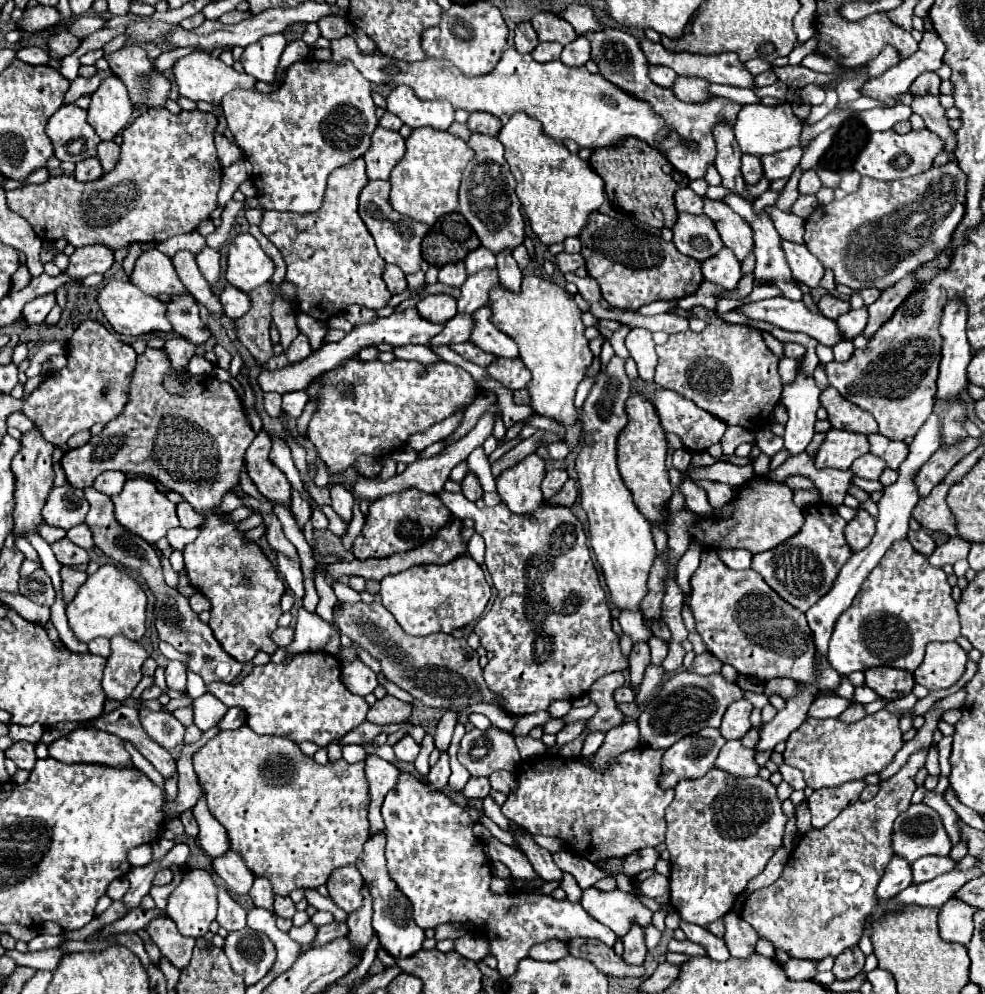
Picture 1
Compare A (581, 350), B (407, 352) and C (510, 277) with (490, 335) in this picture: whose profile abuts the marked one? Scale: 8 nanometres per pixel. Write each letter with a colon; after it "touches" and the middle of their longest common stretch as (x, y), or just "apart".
A: touches (502, 331)
B: apart
C: apart

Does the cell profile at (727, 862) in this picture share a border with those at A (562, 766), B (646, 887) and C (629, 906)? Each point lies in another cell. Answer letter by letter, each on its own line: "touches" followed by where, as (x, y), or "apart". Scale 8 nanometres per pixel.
A: touches (665, 818)
B: touches (669, 884)
C: apart

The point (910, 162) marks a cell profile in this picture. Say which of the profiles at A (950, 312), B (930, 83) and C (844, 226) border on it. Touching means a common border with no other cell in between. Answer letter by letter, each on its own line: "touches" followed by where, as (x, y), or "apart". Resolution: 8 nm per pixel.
A: apart
B: apart
C: touches (895, 179)

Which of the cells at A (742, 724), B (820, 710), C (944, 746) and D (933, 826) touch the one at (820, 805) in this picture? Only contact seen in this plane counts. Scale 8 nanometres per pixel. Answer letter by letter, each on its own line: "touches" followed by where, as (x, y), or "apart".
A: apart
B: apart
C: apart
D: apart

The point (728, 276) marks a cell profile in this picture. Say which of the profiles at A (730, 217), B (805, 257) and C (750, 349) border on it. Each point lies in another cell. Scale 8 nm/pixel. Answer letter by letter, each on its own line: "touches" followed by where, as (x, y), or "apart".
A: touches (733, 253)
B: apart
C: apart

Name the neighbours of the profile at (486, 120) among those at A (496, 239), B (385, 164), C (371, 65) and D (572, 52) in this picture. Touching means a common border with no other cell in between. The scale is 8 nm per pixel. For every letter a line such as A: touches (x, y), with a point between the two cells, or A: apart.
A: touches (484, 134)
B: apart
C: touches (489, 113)
D: apart

